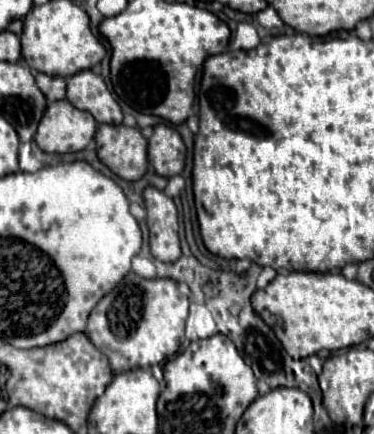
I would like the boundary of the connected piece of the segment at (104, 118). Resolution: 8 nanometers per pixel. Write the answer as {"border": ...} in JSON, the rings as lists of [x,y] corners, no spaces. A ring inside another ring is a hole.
{"border":[[[79,71],[67,79],[67,101],[87,111],[97,123],[121,123],[123,113],[109,93],[101,75],[93,71]]]}

